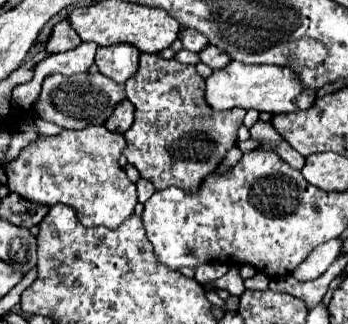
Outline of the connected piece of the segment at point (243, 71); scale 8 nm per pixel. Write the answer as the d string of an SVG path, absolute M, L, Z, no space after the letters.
M230 61L224 69L216 69L206 79L206 103L214 111L226 111L232 107L268 111L276 113L294 113L304 111L314 105L314 91L304 91L298 77L288 67L278 65L244 65L240 61Z

